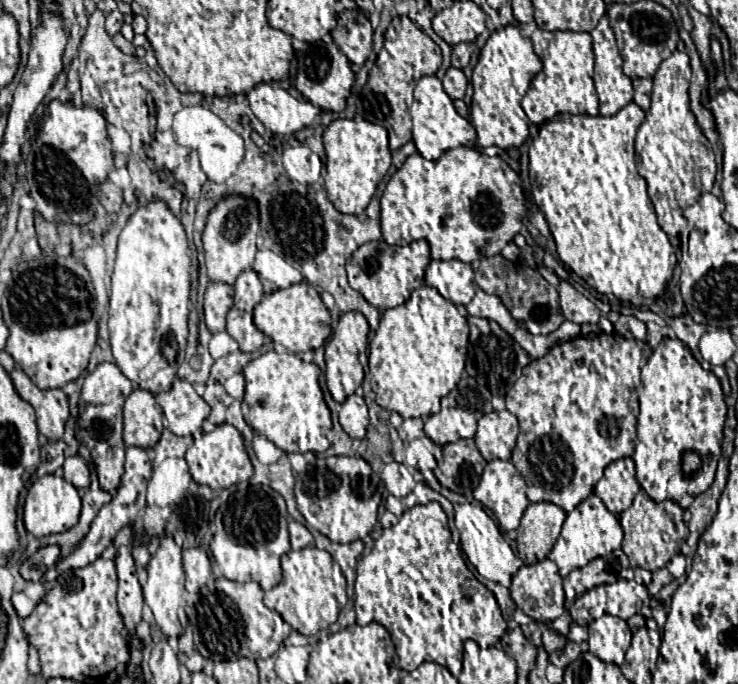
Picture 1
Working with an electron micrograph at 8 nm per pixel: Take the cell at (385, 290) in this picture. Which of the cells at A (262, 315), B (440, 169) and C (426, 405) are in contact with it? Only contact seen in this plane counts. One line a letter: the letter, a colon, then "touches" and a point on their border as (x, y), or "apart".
A: apart
B: touches (409, 244)
C: touches (403, 302)

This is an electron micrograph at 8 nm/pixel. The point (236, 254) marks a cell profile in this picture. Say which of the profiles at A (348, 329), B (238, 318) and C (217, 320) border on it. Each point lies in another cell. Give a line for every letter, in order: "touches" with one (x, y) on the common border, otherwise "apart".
A: apart
B: apart
C: touches (222, 282)

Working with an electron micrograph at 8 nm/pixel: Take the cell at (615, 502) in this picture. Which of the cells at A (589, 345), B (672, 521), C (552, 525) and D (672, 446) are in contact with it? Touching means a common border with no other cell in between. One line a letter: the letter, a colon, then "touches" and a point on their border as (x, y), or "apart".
A: touches (605, 468)
B: touches (631, 504)
C: apart
D: touches (635, 473)

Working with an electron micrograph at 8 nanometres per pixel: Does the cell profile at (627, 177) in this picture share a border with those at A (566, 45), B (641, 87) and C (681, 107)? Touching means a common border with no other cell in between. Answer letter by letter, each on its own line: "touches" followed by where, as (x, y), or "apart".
A: touches (568, 113)
B: touches (638, 106)
C: touches (645, 179)

